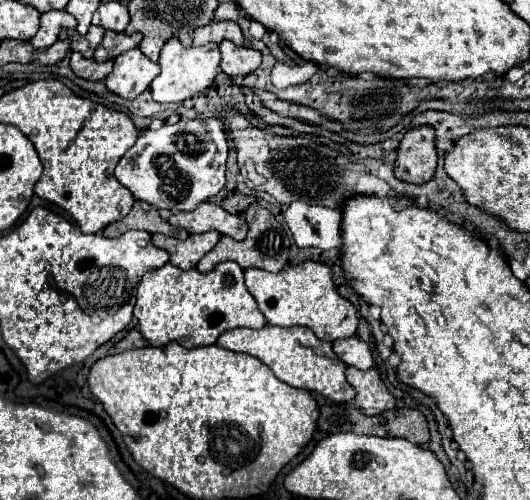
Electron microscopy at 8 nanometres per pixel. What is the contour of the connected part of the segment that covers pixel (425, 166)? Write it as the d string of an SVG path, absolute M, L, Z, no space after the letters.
M428 126L406 132L394 164L394 174L398 180L410 184L424 184L434 178L438 162L434 140L434 128Z

